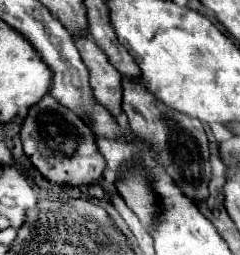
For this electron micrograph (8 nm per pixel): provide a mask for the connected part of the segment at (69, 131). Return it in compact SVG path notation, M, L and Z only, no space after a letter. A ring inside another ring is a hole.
M53 95L43 97L39 105L31 107L21 127L23 151L35 169L55 185L87 187L103 177L107 167L103 155L97 149L93 131L71 109L61 105Z

